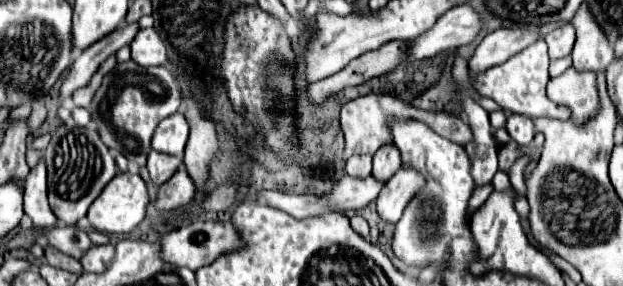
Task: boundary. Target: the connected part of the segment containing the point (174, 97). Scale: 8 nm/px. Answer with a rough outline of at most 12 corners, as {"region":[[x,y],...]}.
{"region":[[117,63],[91,101],[101,141],[143,167],[181,105],[169,67]]}

